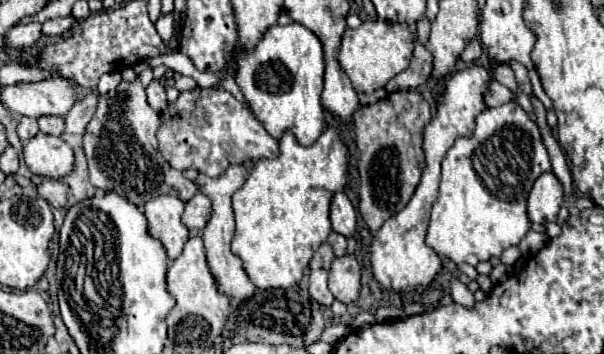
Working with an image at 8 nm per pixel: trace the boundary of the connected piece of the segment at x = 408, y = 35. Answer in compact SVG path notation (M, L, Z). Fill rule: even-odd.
M367 19L357 29L347 29L341 39L339 49L339 65L349 75L353 89L357 93L373 93L379 87L385 87L385 83L395 77L397 73L405 71L411 61L415 45L415 33L409 25L401 23L389 23L381 19Z

